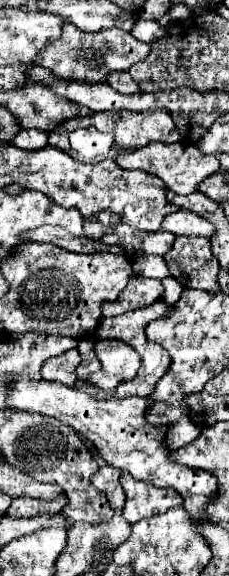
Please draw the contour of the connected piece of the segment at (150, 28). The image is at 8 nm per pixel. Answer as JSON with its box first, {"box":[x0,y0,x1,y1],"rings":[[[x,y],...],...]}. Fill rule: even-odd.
{"box":[130,19,166,43],"rings":[[[138,19],[134,29],[130,31],[138,41],[144,41],[144,43],[152,43],[152,41],[158,41],[166,35],[166,31],[158,25],[158,21],[146,21],[146,19]]]}

